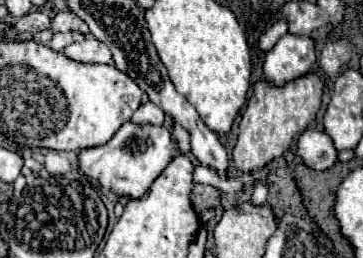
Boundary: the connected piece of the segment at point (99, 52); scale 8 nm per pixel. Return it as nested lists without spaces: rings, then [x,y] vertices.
[[[89,37],[81,43],[71,43],[63,49],[63,53],[69,59],[81,61],[81,63],[107,63],[107,65],[113,63],[113,55],[111,55],[109,47],[95,37]]]

